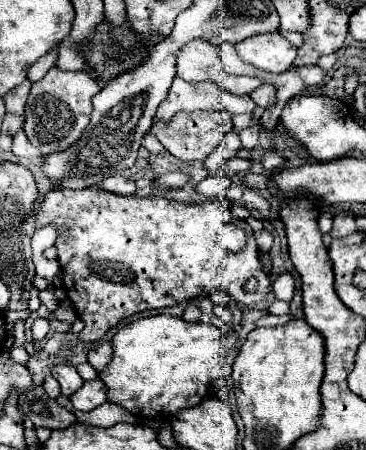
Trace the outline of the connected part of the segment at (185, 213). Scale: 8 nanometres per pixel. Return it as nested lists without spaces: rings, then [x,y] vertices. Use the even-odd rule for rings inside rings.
[[[98,186],[68,190],[58,188],[46,192],[44,200],[36,208],[36,228],[54,226],[58,238],[54,248],[58,250],[58,262],[64,268],[64,290],[72,300],[78,318],[84,322],[80,340],[98,342],[110,328],[114,328],[126,316],[176,306],[190,302],[196,296],[206,296],[214,288],[226,288],[240,306],[252,306],[266,298],[270,278],[262,272],[258,260],[258,246],[252,230],[246,226],[246,244],[240,252],[230,252],[218,244],[218,232],[228,222],[240,222],[230,212],[230,200],[206,200],[198,204],[186,204],[166,200],[158,196],[120,196]],[[248,278],[256,278],[260,284],[254,294],[244,292]]]

